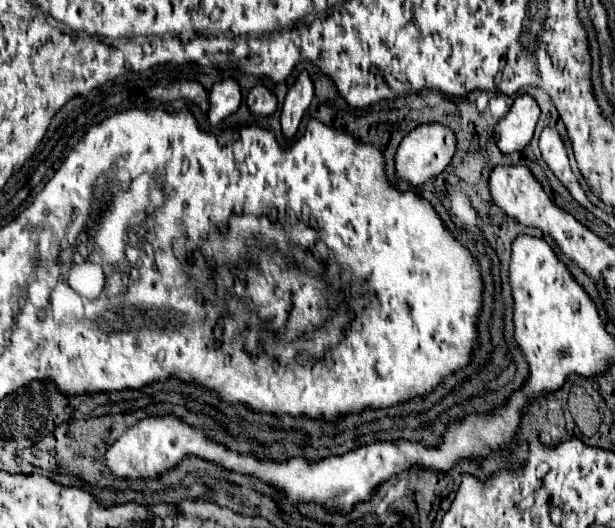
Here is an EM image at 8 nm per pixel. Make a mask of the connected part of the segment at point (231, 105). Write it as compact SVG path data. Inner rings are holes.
M226 79L220 83L214 83L210 89L210 123L218 125L222 119L232 115L240 105L240 85L234 79Z

